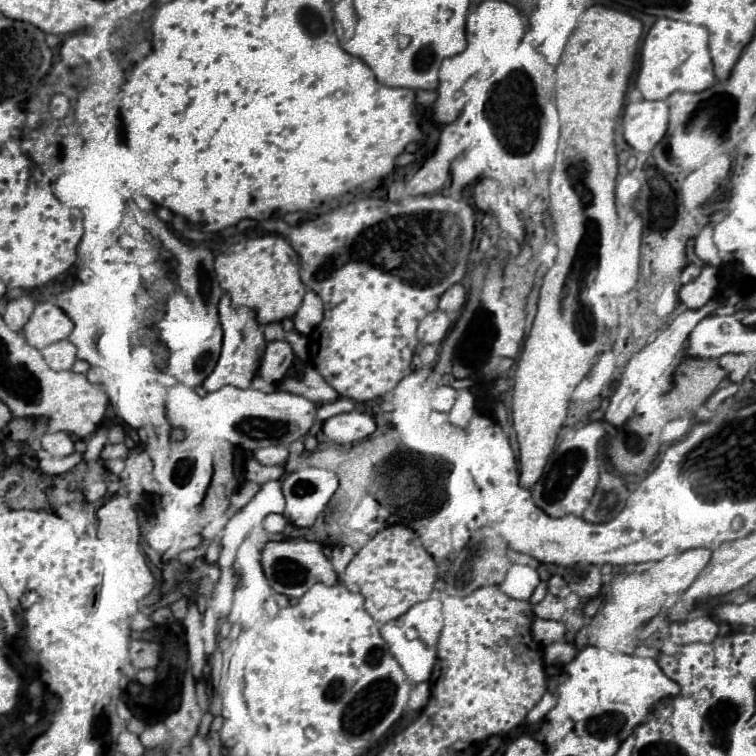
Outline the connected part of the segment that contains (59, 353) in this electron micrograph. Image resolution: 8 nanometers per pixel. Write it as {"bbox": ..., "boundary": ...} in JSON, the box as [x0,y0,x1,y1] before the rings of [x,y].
{"bbox":[42,340,76,370],"boundary":[[[60,340],[56,344],[46,346],[42,350],[42,356],[52,370],[70,370],[76,360],[76,348],[68,340]]]}

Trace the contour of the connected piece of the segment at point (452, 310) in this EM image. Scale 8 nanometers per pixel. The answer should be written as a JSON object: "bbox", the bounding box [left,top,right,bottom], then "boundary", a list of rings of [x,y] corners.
{"bbox":[440,282,466,314],"boundary":[[[458,282],[458,284],[454,284],[452,288],[448,288],[448,292],[440,298],[440,308],[442,308],[444,312],[448,312],[448,314],[456,314],[456,312],[462,310],[464,300],[466,300],[466,290],[464,290],[464,286]]]}

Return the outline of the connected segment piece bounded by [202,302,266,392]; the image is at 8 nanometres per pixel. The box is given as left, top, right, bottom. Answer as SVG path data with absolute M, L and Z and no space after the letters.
M222 302L220 308L220 320L224 324L224 344L222 344L222 354L220 360L214 368L214 372L206 378L202 388L206 392L216 392L224 386L236 386L236 388L250 388L252 380L258 374L262 352L266 348L266 340L262 334L262 328L256 320L256 312L250 308L232 308L228 302Z

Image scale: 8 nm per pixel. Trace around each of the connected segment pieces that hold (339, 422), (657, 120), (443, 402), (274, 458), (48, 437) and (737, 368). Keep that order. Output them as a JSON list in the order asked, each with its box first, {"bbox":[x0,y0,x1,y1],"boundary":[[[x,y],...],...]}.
[{"bbox":[322,410,376,444],"boundary":[[[352,410],[348,414],[332,416],[322,426],[324,436],[336,444],[350,444],[364,440],[370,434],[374,434],[374,430],[376,430],[374,418],[362,410]]]},{"bbox":[622,100,668,152],"boundary":[[[640,100],[626,104],[622,136],[638,152],[652,152],[668,126],[668,104],[664,100]]]},{"bbox":[432,386,456,412],"boundary":[[[440,386],[434,394],[436,400],[432,400],[432,406],[434,410],[438,412],[450,412],[450,408],[454,406],[454,400],[456,400],[456,390],[452,386]]]},{"bbox":[254,448,288,464],"boundary":[[[262,448],[254,452],[254,458],[262,464],[280,464],[288,458],[288,448]]]},{"bbox":[42,432,74,458],"boundary":[[[48,432],[42,436],[42,450],[54,458],[62,458],[74,452],[74,438],[66,432]]]},{"bbox":[718,354,750,382],"boundary":[[[726,354],[718,358],[718,364],[728,370],[728,380],[730,382],[742,382],[742,378],[750,370],[750,362],[744,354]]]}]

